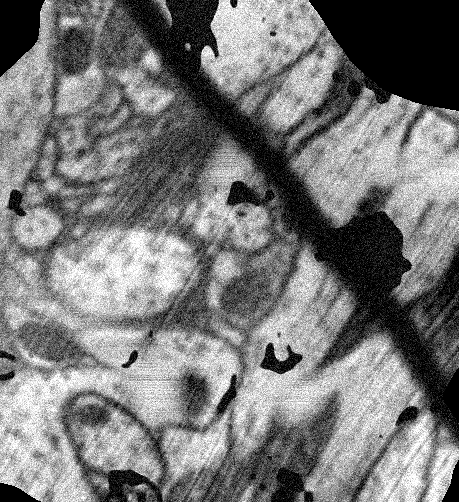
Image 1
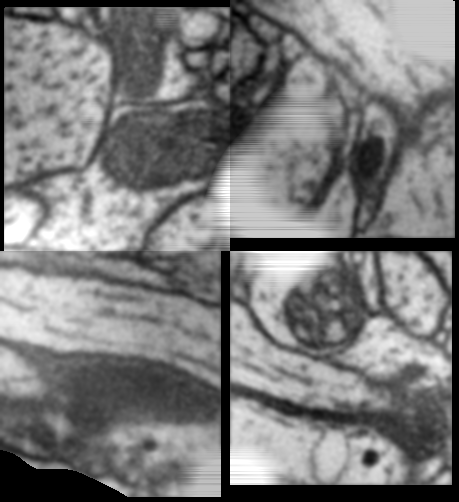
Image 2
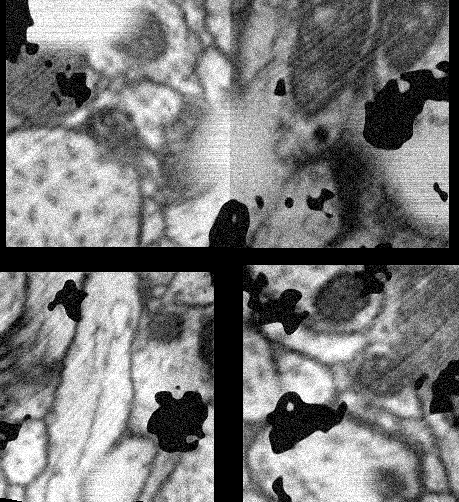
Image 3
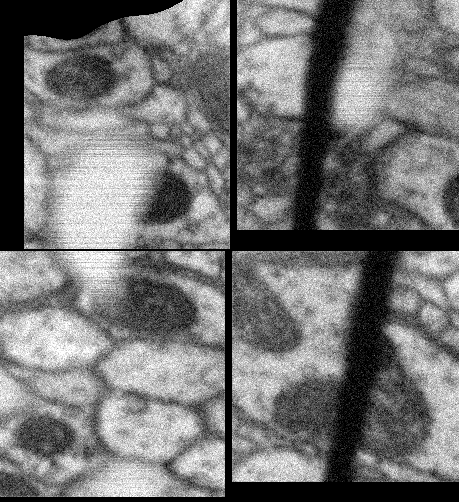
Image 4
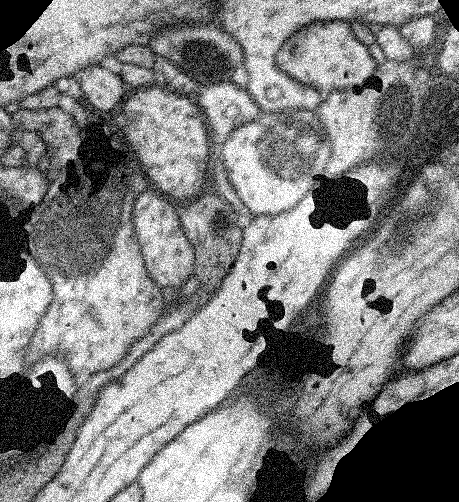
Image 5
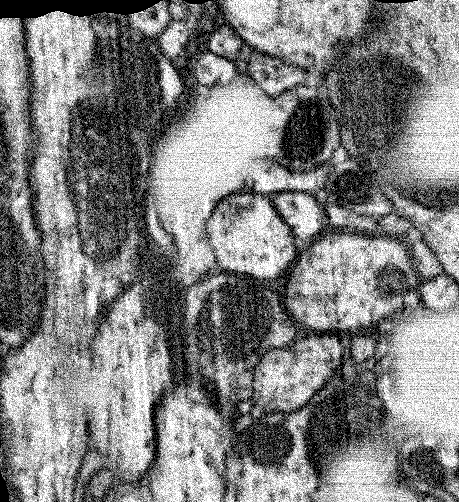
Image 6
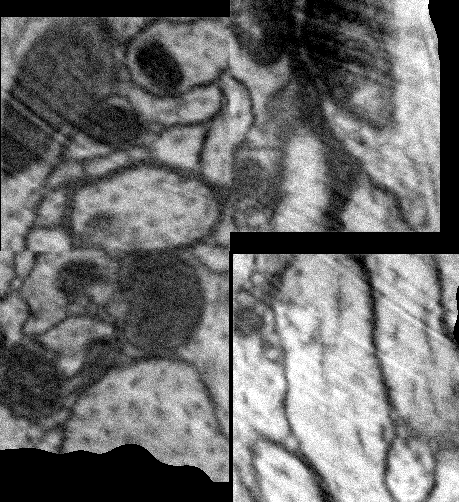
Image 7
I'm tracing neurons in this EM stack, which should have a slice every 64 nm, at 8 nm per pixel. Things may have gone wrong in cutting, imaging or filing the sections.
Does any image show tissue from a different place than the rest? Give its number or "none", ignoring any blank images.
4

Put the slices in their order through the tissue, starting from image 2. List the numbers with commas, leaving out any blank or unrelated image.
2, 5, 1, 7, 3, 6

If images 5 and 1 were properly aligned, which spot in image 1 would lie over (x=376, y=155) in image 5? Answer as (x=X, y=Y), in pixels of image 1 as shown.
(x=219, y=474)

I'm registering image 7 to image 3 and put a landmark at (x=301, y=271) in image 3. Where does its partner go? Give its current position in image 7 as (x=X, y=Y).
(x=192, y=51)

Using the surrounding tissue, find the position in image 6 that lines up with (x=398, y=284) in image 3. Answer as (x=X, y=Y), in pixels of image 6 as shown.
(x=349, y=99)

